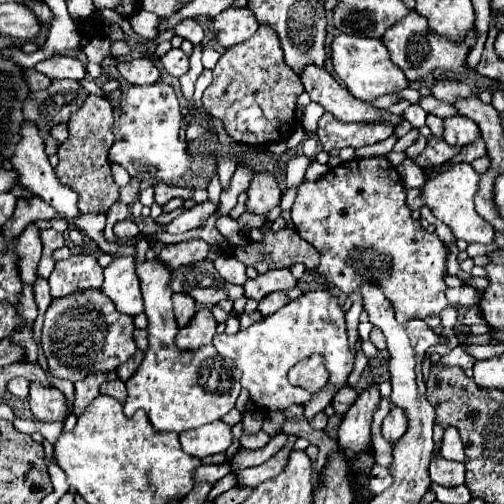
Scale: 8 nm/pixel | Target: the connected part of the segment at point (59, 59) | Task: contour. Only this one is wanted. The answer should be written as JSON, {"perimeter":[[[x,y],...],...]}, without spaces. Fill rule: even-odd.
{"perimeter":[[[54,55],[54,57],[38,63],[36,69],[50,79],[76,79],[76,81],[80,81],[86,75],[82,61],[76,57],[68,57],[68,55]]]}

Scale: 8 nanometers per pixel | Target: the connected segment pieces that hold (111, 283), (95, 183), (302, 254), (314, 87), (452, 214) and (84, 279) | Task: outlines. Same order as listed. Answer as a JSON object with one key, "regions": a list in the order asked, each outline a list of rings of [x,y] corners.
{"regions":[[[[114,257],[114,261],[104,269],[102,293],[110,297],[116,309],[124,315],[134,317],[144,311],[134,257]]],[[[90,95],[84,105],[72,113],[68,119],[68,139],[58,149],[58,167],[56,177],[60,183],[72,187],[78,193],[78,209],[80,213],[106,213],[118,201],[118,185],[114,183],[108,167],[108,147],[112,145],[112,107],[106,97]]],[[[290,227],[278,233],[264,229],[262,241],[248,241],[246,247],[234,247],[232,255],[244,265],[252,265],[258,273],[290,269],[294,263],[302,263],[306,269],[316,269],[320,263],[318,251]]],[[[308,65],[304,73],[298,73],[306,93],[312,101],[320,103],[328,113],[332,113],[340,121],[354,121],[354,123],[372,123],[372,121],[390,121],[398,125],[402,119],[392,115],[384,109],[374,109],[366,101],[354,99],[346,87],[342,87],[324,67]]],[[[454,163],[454,165],[440,165],[428,167],[424,173],[430,173],[422,190],[406,189],[406,205],[414,211],[423,206],[430,207],[432,215],[440,219],[444,225],[450,227],[456,239],[464,239],[468,243],[492,243],[494,241],[494,227],[484,221],[474,209],[474,193],[478,189],[480,175],[474,171],[470,163]]],[[[70,255],[64,261],[58,261],[50,281],[52,301],[84,291],[84,289],[100,289],[102,285],[102,267],[96,263],[94,255]]]]}

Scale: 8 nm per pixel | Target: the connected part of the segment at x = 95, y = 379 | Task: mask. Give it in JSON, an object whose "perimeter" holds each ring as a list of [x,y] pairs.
{"perimeter":[[[94,373],[94,375],[88,375],[86,379],[76,383],[76,403],[74,403],[74,413],[76,415],[82,415],[88,401],[98,397],[100,385],[106,383],[106,381],[108,381],[108,373]]]}

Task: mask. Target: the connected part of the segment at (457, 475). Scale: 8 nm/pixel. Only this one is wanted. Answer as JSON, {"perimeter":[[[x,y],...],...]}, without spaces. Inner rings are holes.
{"perimeter":[[[434,455],[432,467],[430,467],[432,481],[442,487],[454,487],[464,483],[464,465],[456,461],[446,461],[440,455]]]}

